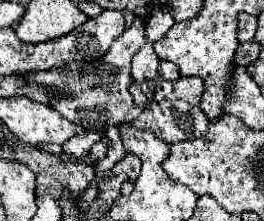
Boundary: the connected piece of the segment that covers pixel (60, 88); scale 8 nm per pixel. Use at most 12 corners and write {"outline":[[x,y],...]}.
{"outline":[[146,22],[116,38],[94,62],[16,74],[54,94],[48,104],[84,130],[106,130],[132,108],[130,60]]}

